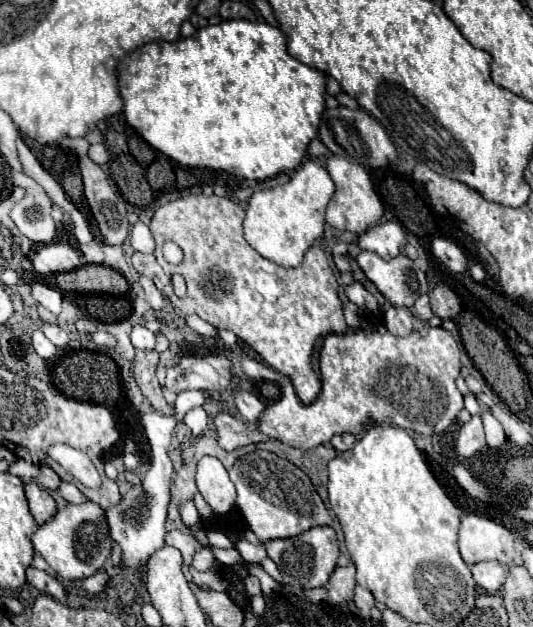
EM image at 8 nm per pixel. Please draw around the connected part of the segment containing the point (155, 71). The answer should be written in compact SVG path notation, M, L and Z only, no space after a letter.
M227 20L217 26L205 26L197 30L189 38L181 38L177 42L153 42L137 48L135 52L129 52L121 64L119 64L119 86L121 86L121 96L125 100L125 118L127 122L159 152L165 156L177 160L181 166L189 168L209 168L215 172L225 172L231 176L243 176L247 180L267 180L273 178L281 172L295 170L305 152L309 142L317 136L321 116L325 112L325 86L327 86L327 74L301 64L299 60L291 58L285 50L285 34L281 28L271 26L267 22L249 22L249 20Z

